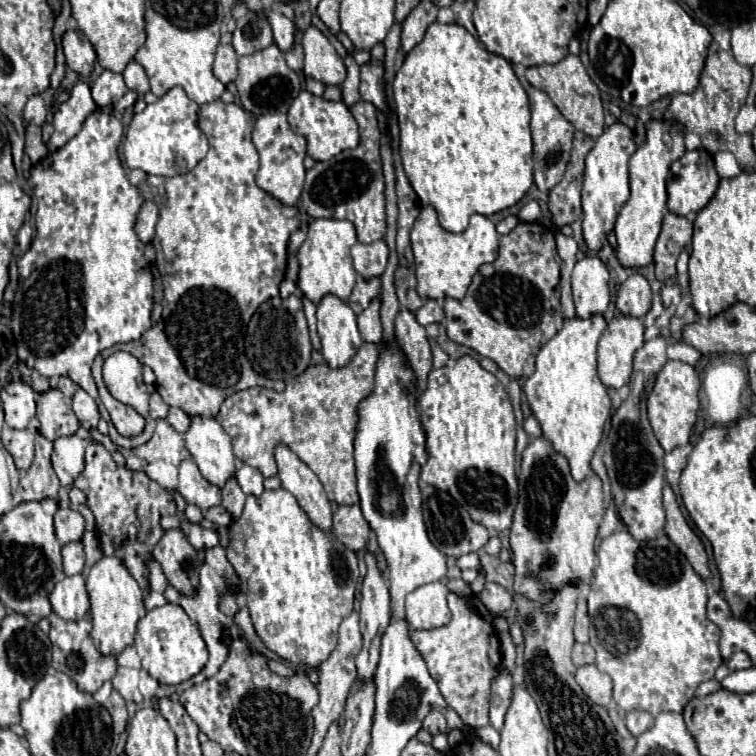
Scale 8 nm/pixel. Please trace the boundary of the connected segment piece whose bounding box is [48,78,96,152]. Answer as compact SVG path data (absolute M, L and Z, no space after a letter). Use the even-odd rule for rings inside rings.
M82 78L76 80L74 88L70 90L68 102L60 104L60 108L54 114L54 134L48 142L50 152L58 150L68 140L72 140L80 132L88 114L92 114L94 110L96 110L96 104L90 96L88 82L84 82Z

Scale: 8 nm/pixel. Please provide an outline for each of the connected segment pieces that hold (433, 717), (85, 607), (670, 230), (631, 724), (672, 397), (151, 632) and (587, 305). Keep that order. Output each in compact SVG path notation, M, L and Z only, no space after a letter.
M432 710L432 712L424 718L424 728L426 728L432 736L436 736L438 732L446 732L448 728L446 728L446 718L444 718L444 714L438 712L438 710Z
M78 574L78 576L60 580L50 594L50 604L52 604L52 610L64 620L82 618L90 610L84 578Z
M668 212L664 216L662 232L654 248L656 278L660 282L666 282L668 278L676 276L676 260L682 248L690 244L690 240L692 240L692 224L688 222L688 218Z
M632 710L632 712L626 714L626 726L634 736L648 730L652 726L652 720L654 718L648 712L642 712L642 710Z
M666 362L664 368L658 372L656 384L652 394L648 396L648 418L652 424L652 430L662 444L666 452L672 452L676 446L684 446L690 440L692 426L696 422L698 412L698 388L700 378L696 376L694 368L684 362Z
M166 604L162 608L150 610L138 622L134 646L142 660L142 668L160 684L180 684L196 676L208 660L208 650L200 636L200 630L190 622L186 612L176 604Z
M586 254L576 262L572 272L572 294L576 314L590 318L592 314L604 314L610 302L608 268L596 254Z

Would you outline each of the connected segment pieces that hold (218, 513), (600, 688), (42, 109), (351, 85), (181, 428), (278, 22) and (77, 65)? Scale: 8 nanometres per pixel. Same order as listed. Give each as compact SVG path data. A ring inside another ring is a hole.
M224 506L210 508L206 512L206 518L216 526L230 526L232 524L232 514L228 514L228 510L224 510Z
M594 664L578 666L576 682L580 684L584 694L592 702L596 702L600 706L606 706L612 702L612 678L608 678L608 674L600 672Z
M32 96L32 98L26 102L26 108L24 108L22 118L24 118L24 122L28 122L28 124L38 124L38 126L44 124L44 120L46 120L46 106L44 106L42 96Z
M348 54L344 58L344 64L348 68L348 76L342 84L342 96L344 96L344 104L352 106L354 102L360 100L360 94L358 94L358 84L360 84L360 66L356 64L356 60Z
M170 408L168 416L166 416L166 422L178 430L178 432L186 432L188 426L190 426L190 416L186 412L182 412L180 408Z
M276 10L266 12L266 16L268 16L268 22L270 22L272 30L274 30L276 46L282 52L286 52L292 46L292 42L294 42L294 24L288 18L284 18L282 14L278 14Z
M66 30L62 36L62 48L68 68L78 72L82 78L88 78L96 60L96 52L88 38L80 30Z

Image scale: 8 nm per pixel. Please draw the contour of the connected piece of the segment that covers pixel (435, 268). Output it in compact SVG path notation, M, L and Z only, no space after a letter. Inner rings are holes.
M426 206L420 210L420 216L416 218L412 232L412 250L414 250L414 268L416 268L416 278L418 278L418 296L422 300L438 300L442 302L446 296L462 300L472 276L478 272L478 268L486 262L494 262L498 254L498 242L500 234L496 232L496 226L482 214L472 214L468 230L460 234L446 232L438 220L436 220L436 210L432 206Z

